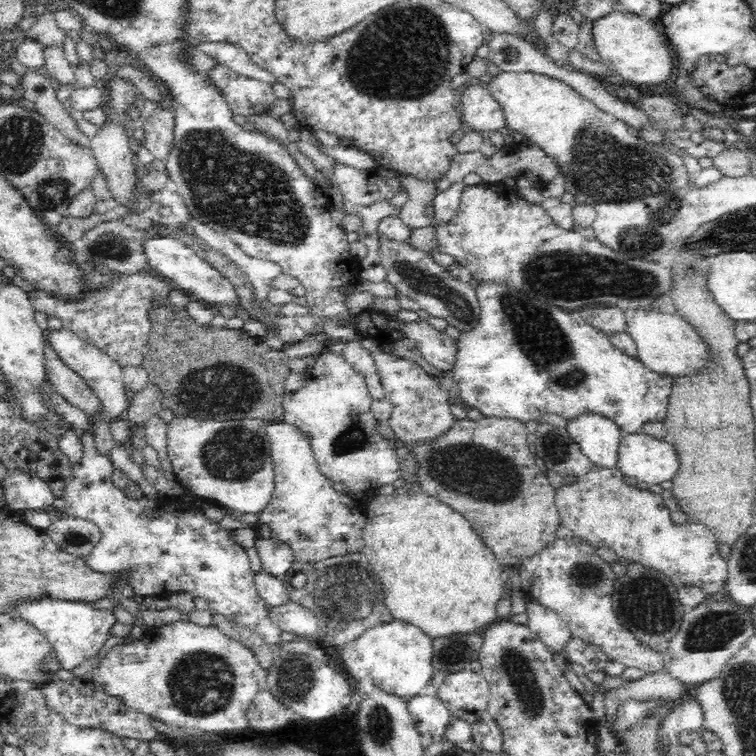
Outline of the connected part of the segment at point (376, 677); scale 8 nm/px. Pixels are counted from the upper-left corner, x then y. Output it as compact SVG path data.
M404 620L380 622L363 632L356 640L346 643L339 651L342 666L350 674L348 676L355 679L370 678L380 688L408 699L420 695L434 674L433 638L422 632L415 624Z

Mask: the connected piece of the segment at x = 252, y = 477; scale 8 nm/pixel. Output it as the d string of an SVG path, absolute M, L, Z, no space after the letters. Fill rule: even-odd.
M174 416L167 426L167 449L174 474L181 488L240 514L257 514L266 508L275 488L274 465L271 457L271 440L266 434L268 422L260 419L214 420L196 416Z

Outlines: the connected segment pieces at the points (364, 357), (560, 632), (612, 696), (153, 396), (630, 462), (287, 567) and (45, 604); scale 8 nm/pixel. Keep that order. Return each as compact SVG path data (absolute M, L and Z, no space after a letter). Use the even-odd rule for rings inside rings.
M359 340L344 343L343 358L348 364L352 365L356 373L364 378L367 390L373 399L385 398L382 379L378 375L374 359L370 351L362 347Z
M527 599L525 602L527 623L532 632L535 632L542 642L552 651L563 654L567 644L573 637L568 624L562 620L557 612L544 608L540 603Z
M664 670L646 673L642 678L627 681L624 686L618 688L603 689L606 717L609 722L614 721L618 707L627 700L639 703L646 700L682 700L688 696L687 686Z
M152 379L143 390L130 393L129 407L127 408L128 421L142 427L162 409L162 397L158 385Z
M642 432L623 435L617 467L630 478L646 484L668 486L679 469L679 456L668 441Z
M272 537L257 539L255 547L261 560L261 570L287 583L295 561L292 548Z
M55 597L39 598L19 604L10 617L20 617L34 624L50 641L56 651L60 668L73 670L85 660L96 656L102 644L110 638L110 628L116 624L116 616L112 609L94 608L84 601L58 600Z

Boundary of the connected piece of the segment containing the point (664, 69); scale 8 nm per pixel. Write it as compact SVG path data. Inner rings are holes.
M616 9L607 17L594 21L594 41L601 61L620 75L628 84L660 84L670 82L678 63L673 48L661 27L623 9Z

